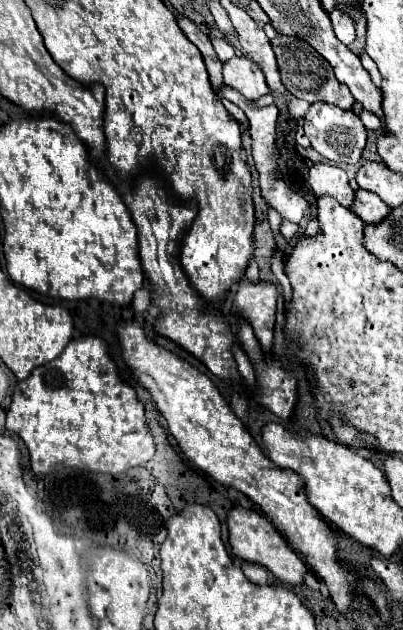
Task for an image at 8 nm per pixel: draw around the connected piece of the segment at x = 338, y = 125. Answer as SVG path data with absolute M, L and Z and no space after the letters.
M325 102L311 104L309 112L303 118L303 130L311 140L311 146L333 164L357 164L367 140L365 126L353 110L341 110Z

